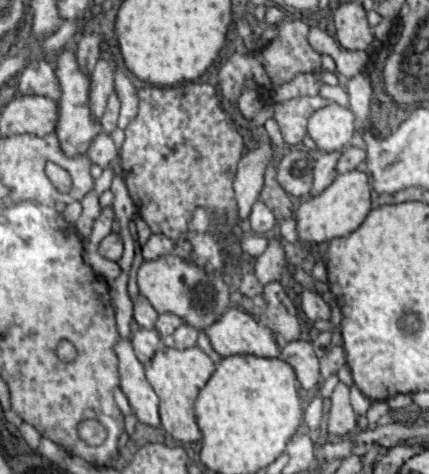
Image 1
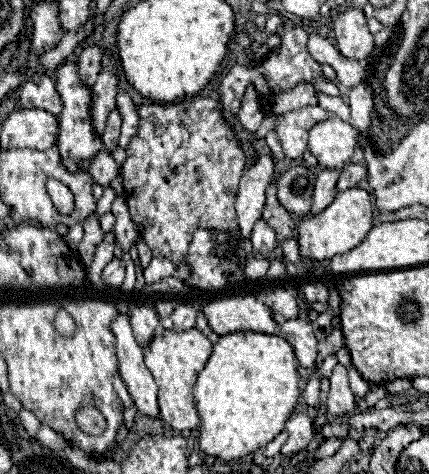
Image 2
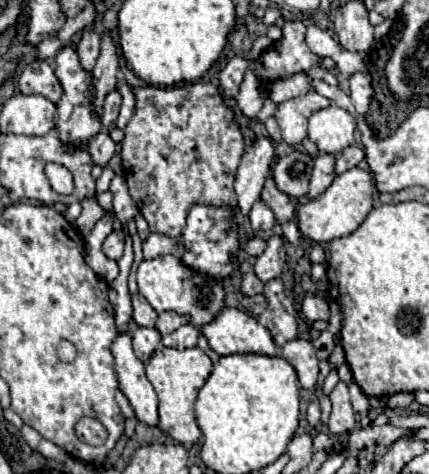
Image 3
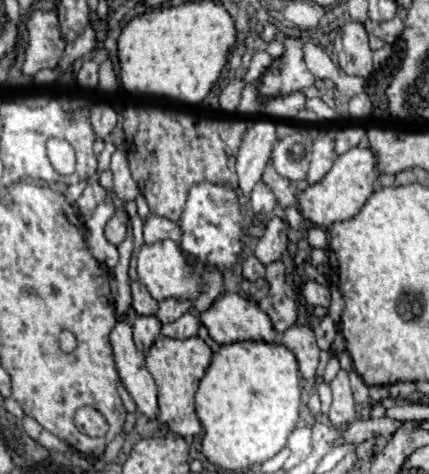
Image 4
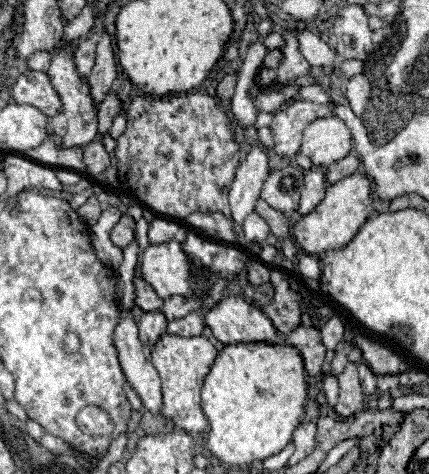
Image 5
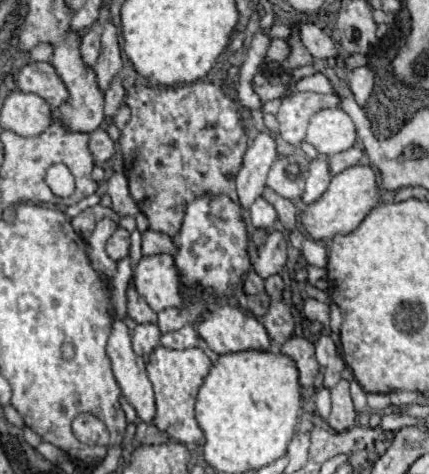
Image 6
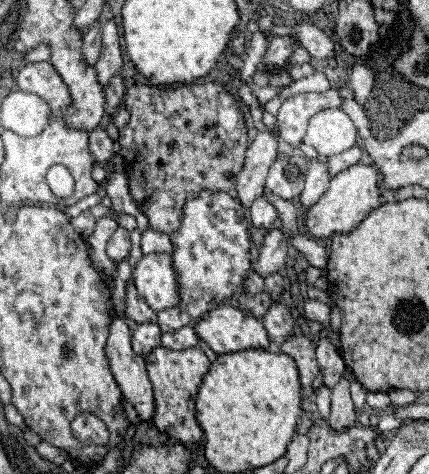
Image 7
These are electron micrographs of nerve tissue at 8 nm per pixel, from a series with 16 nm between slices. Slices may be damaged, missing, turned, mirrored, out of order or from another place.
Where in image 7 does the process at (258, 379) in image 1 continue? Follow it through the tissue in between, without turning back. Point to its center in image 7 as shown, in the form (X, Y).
(249, 405)

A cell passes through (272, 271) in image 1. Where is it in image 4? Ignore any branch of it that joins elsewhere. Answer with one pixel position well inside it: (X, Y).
(275, 241)

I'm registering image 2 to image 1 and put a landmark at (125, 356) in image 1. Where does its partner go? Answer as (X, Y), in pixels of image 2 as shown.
(124, 337)

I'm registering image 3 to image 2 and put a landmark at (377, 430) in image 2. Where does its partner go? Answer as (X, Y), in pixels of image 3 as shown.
(378, 446)

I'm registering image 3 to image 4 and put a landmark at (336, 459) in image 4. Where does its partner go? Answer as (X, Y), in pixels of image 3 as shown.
(336, 466)

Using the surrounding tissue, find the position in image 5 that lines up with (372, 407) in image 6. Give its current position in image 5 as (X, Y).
(381, 389)

